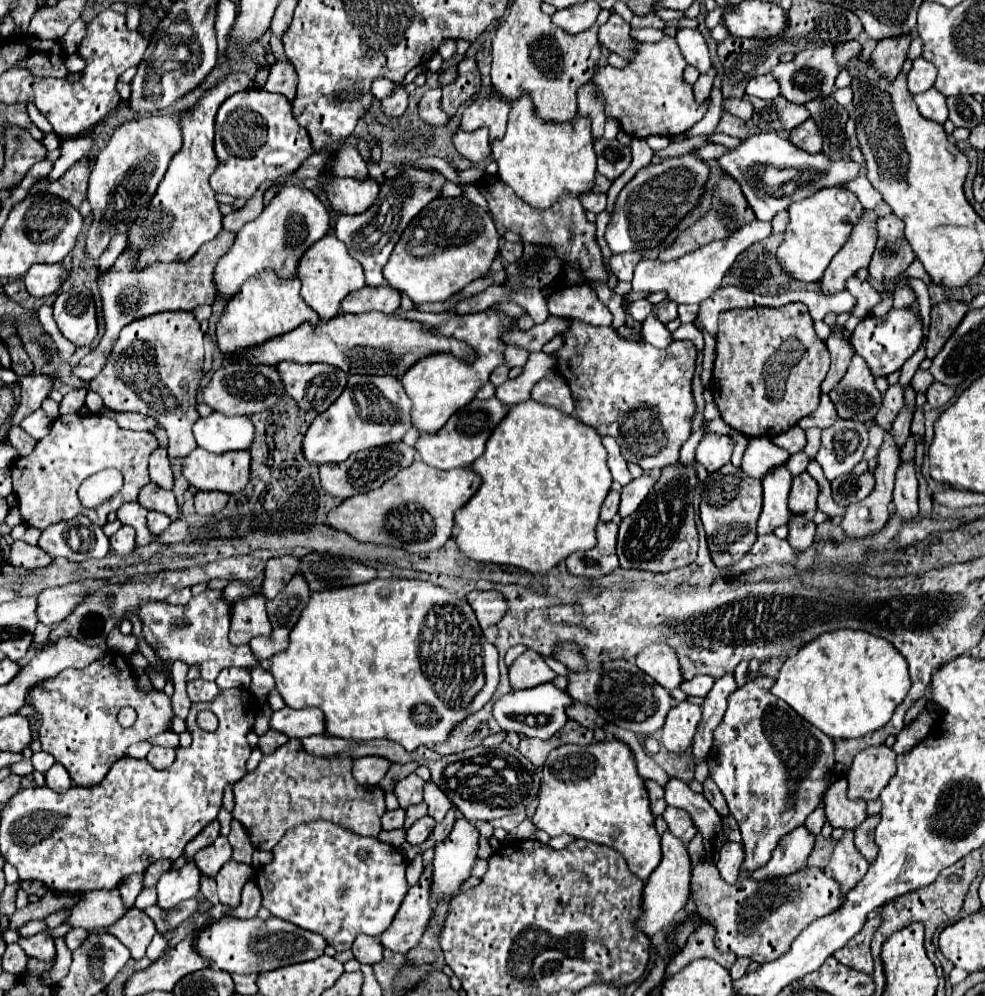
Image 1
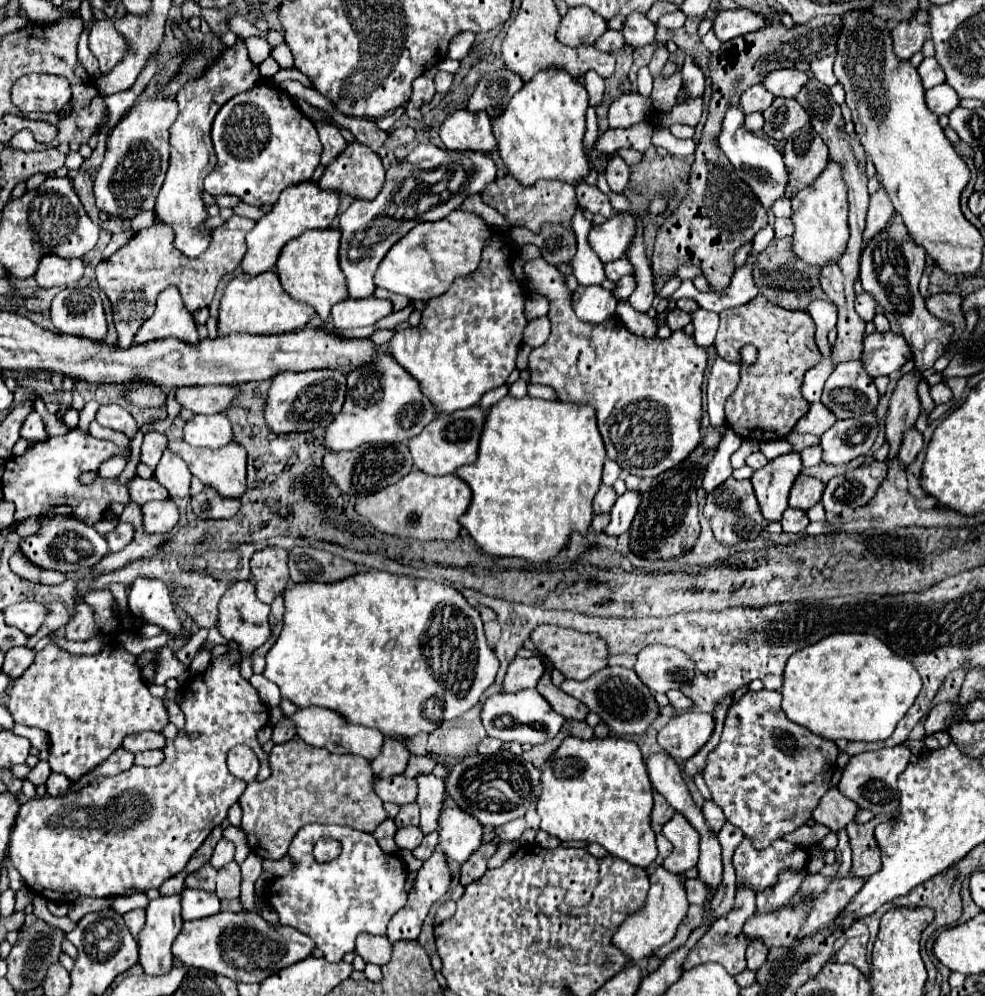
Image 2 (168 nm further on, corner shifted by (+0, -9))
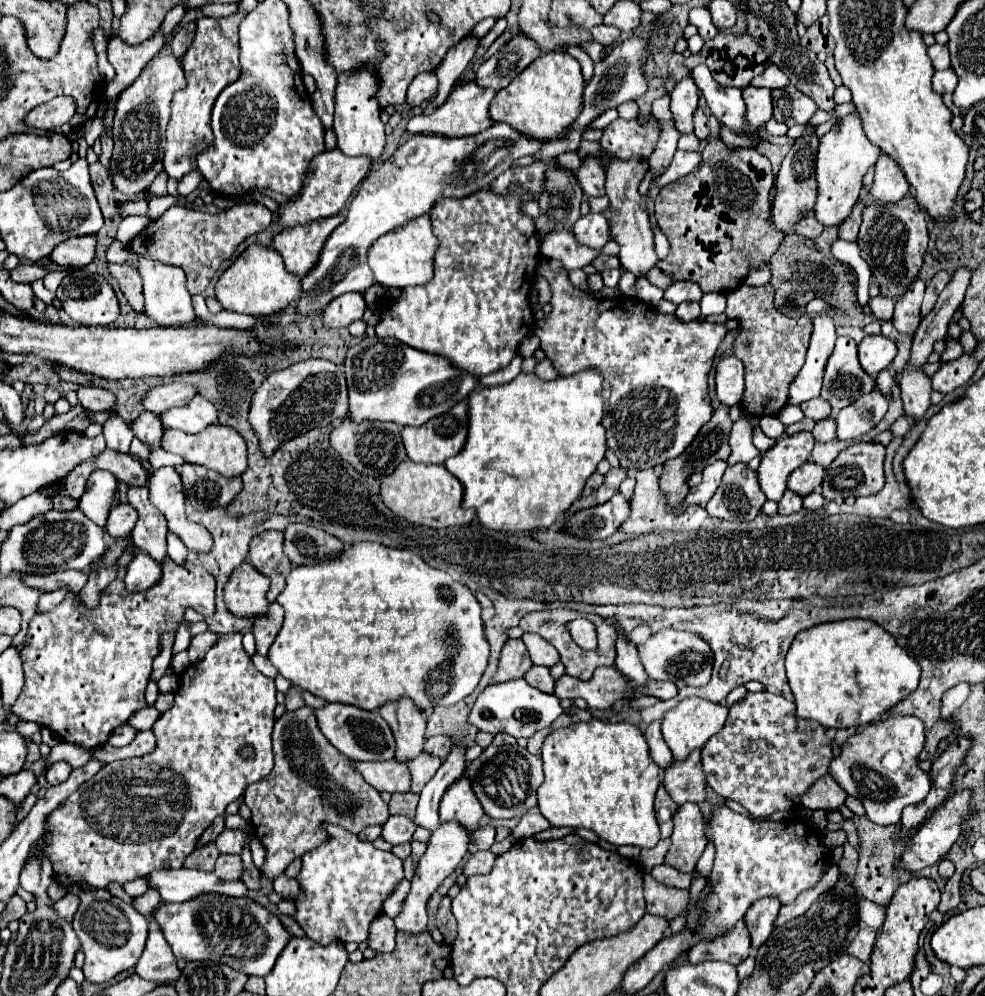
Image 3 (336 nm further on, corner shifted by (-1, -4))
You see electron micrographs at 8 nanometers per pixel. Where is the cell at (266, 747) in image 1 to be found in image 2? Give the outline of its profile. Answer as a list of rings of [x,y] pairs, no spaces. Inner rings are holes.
[[[284,715],[284,717],[274,725],[272,741],[274,741],[274,743],[284,743],[284,741],[290,741],[294,735],[296,735],[296,731],[294,731],[294,723],[290,721],[288,715]]]

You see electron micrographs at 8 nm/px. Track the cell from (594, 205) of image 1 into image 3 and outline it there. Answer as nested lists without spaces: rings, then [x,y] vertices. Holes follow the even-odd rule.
[[[587,156],[583,160],[583,166],[577,170],[577,180],[587,198],[605,196],[605,170],[597,158]]]

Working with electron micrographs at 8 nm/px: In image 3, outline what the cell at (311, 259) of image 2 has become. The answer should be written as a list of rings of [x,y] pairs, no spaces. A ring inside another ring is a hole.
[[[337,214],[327,220],[291,228],[291,230],[275,236],[273,248],[281,254],[287,272],[291,272],[299,278],[307,276],[319,262],[319,256],[321,256],[321,250],[323,250],[327,238],[343,220],[345,218],[341,214]]]

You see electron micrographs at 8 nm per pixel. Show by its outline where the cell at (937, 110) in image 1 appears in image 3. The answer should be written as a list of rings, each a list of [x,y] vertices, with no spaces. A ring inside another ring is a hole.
[[[951,68],[933,74],[933,90],[939,96],[943,96],[945,92],[953,92],[955,86],[957,86],[957,76],[955,76],[955,72]]]

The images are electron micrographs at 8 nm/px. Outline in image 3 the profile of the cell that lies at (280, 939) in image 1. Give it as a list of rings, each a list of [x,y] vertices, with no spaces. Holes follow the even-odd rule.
[[[199,896],[187,904],[161,904],[153,918],[159,922],[175,958],[217,960],[247,976],[267,976],[293,938],[279,916],[249,898]]]

